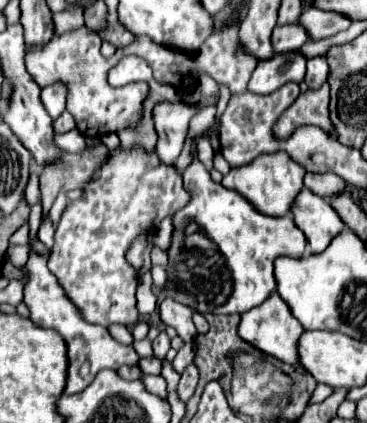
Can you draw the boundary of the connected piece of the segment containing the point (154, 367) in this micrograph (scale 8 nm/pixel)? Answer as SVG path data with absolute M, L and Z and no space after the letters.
M156 356L142 358L142 360L140 360L140 368L142 368L142 372L144 372L144 374L160 374L162 362L160 362Z

